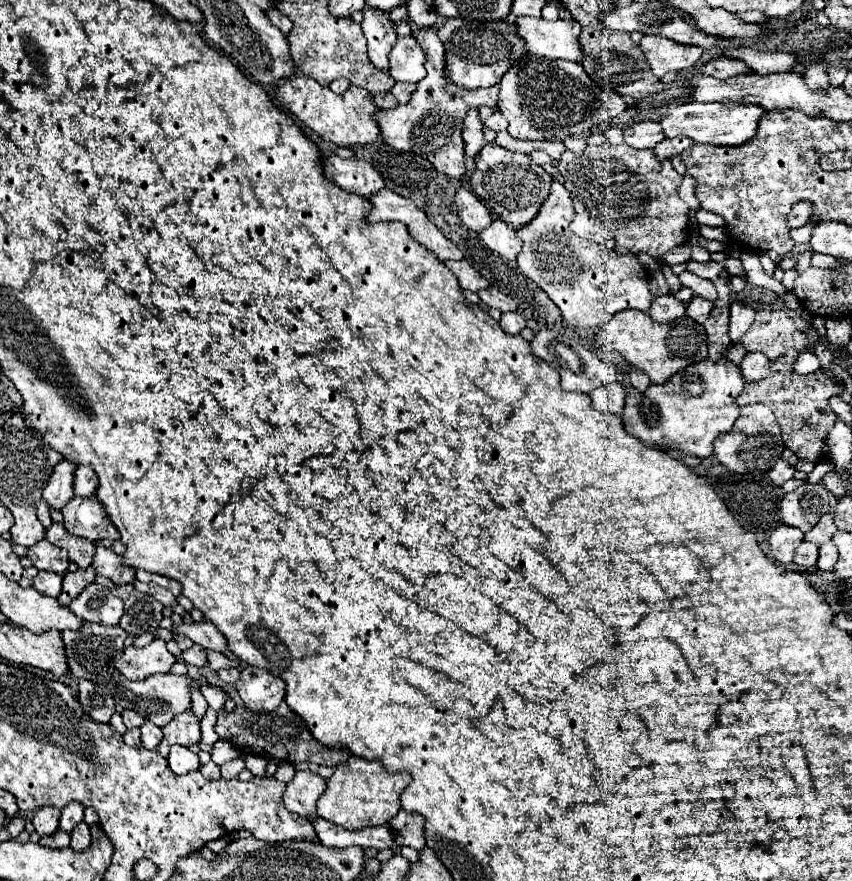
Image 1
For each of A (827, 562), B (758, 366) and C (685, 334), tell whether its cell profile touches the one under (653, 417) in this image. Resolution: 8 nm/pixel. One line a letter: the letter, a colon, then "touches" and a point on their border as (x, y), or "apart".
A: apart
B: touches (741, 375)
C: touches (680, 371)

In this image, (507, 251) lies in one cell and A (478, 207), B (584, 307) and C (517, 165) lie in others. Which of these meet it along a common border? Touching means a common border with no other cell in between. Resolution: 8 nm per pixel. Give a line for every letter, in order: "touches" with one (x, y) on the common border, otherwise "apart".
A: touches (487, 226)
B: touches (521, 246)
C: touches (505, 222)

